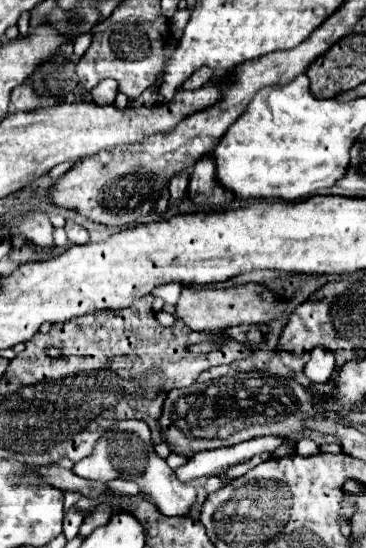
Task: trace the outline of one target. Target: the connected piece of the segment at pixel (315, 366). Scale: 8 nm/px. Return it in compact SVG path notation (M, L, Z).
M318 346L316 350L310 352L310 360L304 366L304 374L312 384L324 384L332 376L334 370L334 354L330 350L324 350Z

